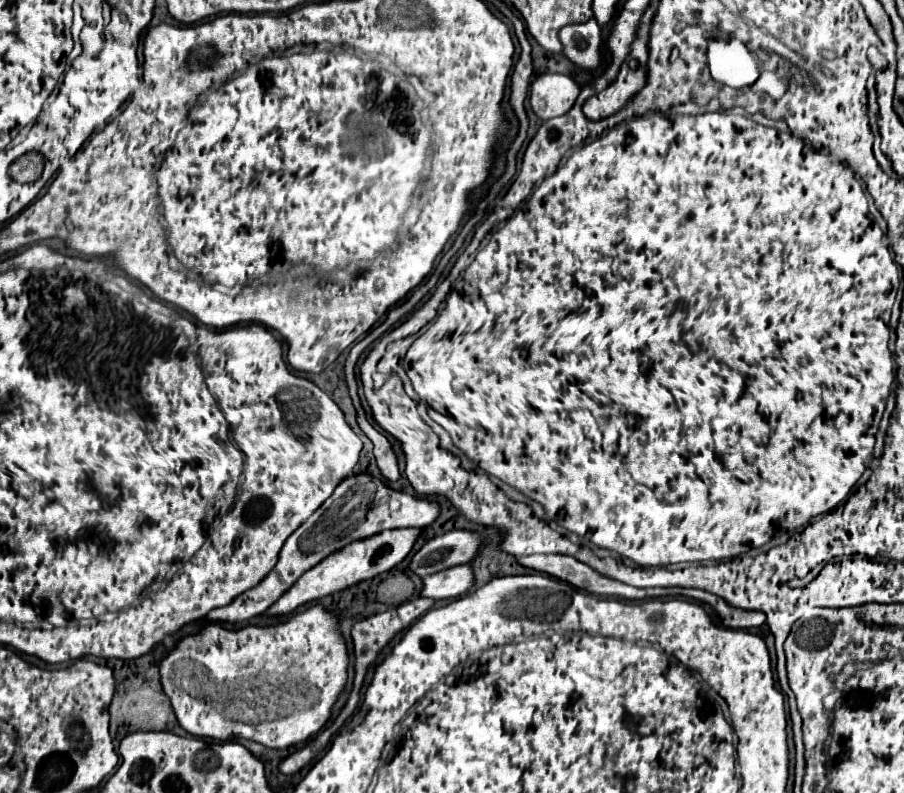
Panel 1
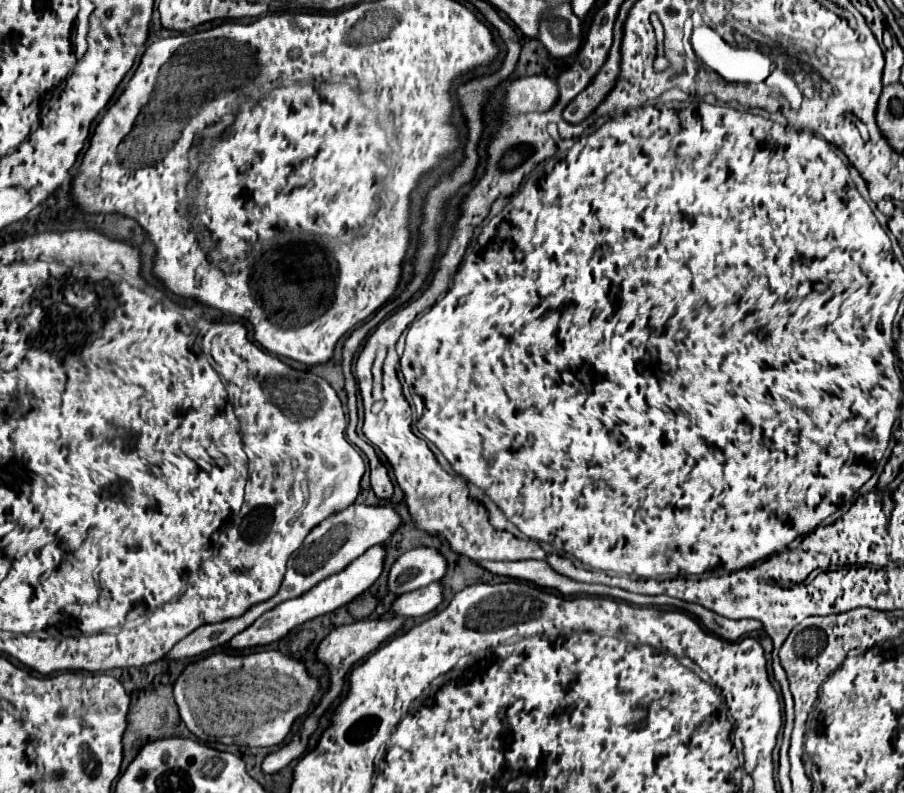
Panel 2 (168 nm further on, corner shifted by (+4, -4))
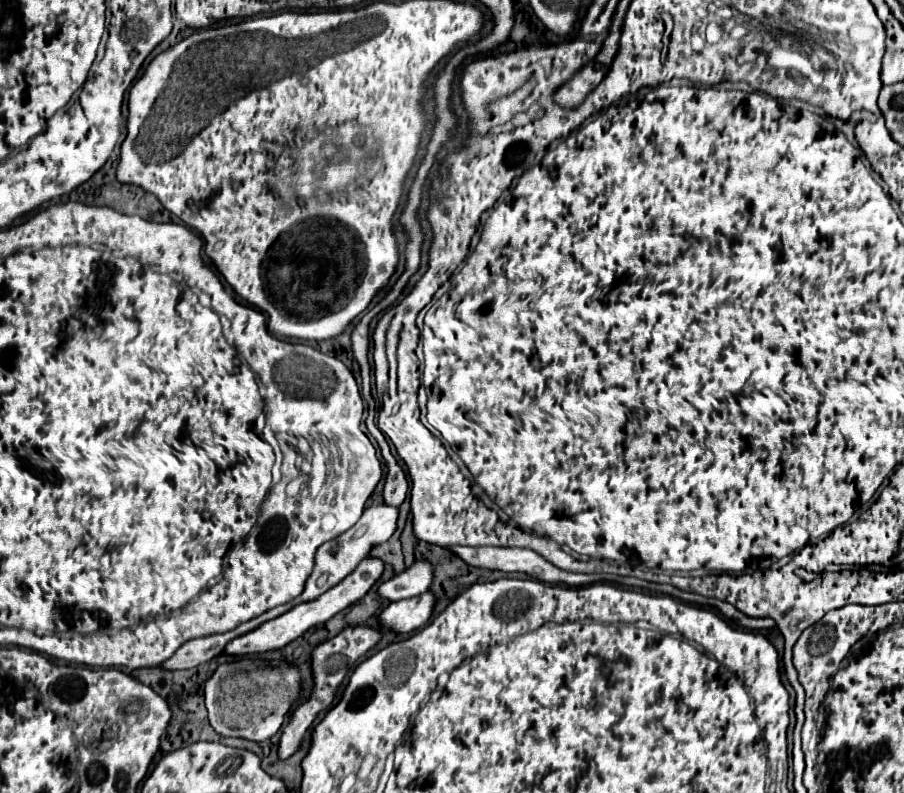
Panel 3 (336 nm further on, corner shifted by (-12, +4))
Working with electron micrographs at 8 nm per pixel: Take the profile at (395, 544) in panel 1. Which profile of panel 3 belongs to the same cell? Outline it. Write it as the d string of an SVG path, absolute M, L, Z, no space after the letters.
M366 557L366 559L354 569L354 573L350 573L348 577L344 577L336 587L328 589L328 591L326 591L324 595L320 595L318 599L308 601L308 603L300 603L300 605L292 607L288 613L284 613L284 615L280 615L280 617L276 617L276 619L272 619L272 621L266 621L266 623L262 623L258 629L250 631L250 633L246 633L246 635L242 635L242 637L238 637L238 639L234 639L232 643L228 643L228 645L224 647L224 653L226 653L226 655L232 655L232 657L244 657L244 655L268 653L268 651L276 651L276 649L286 647L290 641L298 639L298 637L300 637L302 633L306 633L308 629L318 627L318 625L324 625L324 623L326 623L328 619L332 619L336 613L340 613L340 611L344 611L346 607L354 605L356 601L360 601L360 599L368 593L368 589L380 579L382 571L384 571L384 563L382 563L382 561L378 561L378 559L374 559L374 557Z

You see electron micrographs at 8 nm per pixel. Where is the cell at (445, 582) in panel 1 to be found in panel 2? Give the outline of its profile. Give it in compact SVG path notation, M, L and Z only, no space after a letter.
M434 581L432 585L426 585L424 589L416 589L410 593L400 595L392 609L396 615L404 615L404 617L422 617L430 611L434 611L440 603L444 601L444 585L442 581Z

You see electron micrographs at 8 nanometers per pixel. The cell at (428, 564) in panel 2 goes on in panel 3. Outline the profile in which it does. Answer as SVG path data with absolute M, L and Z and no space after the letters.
M418 561L400 575L394 575L392 579L380 583L378 597L384 599L386 603L416 597L420 593L426 593L430 583L432 583L432 565L428 561Z

